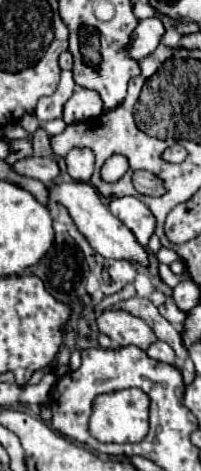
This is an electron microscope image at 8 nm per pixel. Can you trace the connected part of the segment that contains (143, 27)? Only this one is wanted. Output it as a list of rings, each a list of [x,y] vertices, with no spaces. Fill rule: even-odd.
[[[148,17],[148,19],[140,21],[132,33],[132,41],[128,45],[128,55],[132,59],[140,61],[142,57],[150,55],[158,47],[162,35],[164,35],[164,25],[158,17]]]

